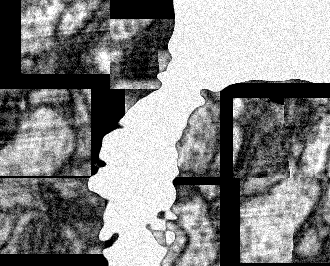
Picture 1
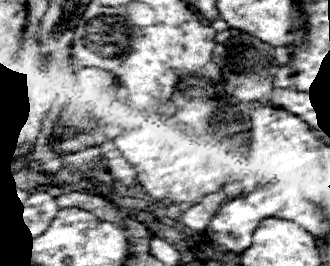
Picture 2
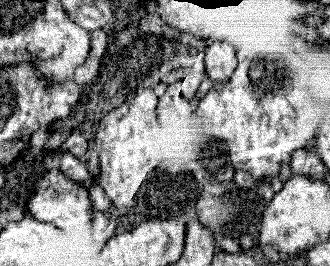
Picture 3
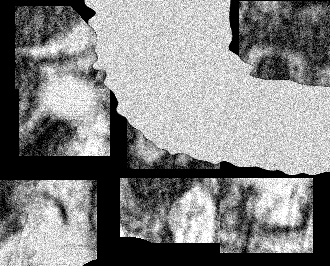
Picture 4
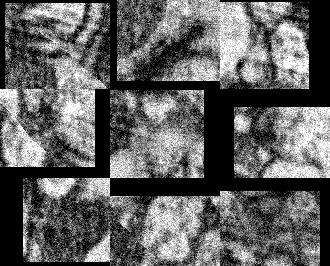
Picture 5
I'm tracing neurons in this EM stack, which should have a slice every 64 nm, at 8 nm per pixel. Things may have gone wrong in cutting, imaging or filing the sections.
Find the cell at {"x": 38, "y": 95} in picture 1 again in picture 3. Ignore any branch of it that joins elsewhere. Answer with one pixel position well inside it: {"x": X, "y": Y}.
{"x": 304, "y": 163}

